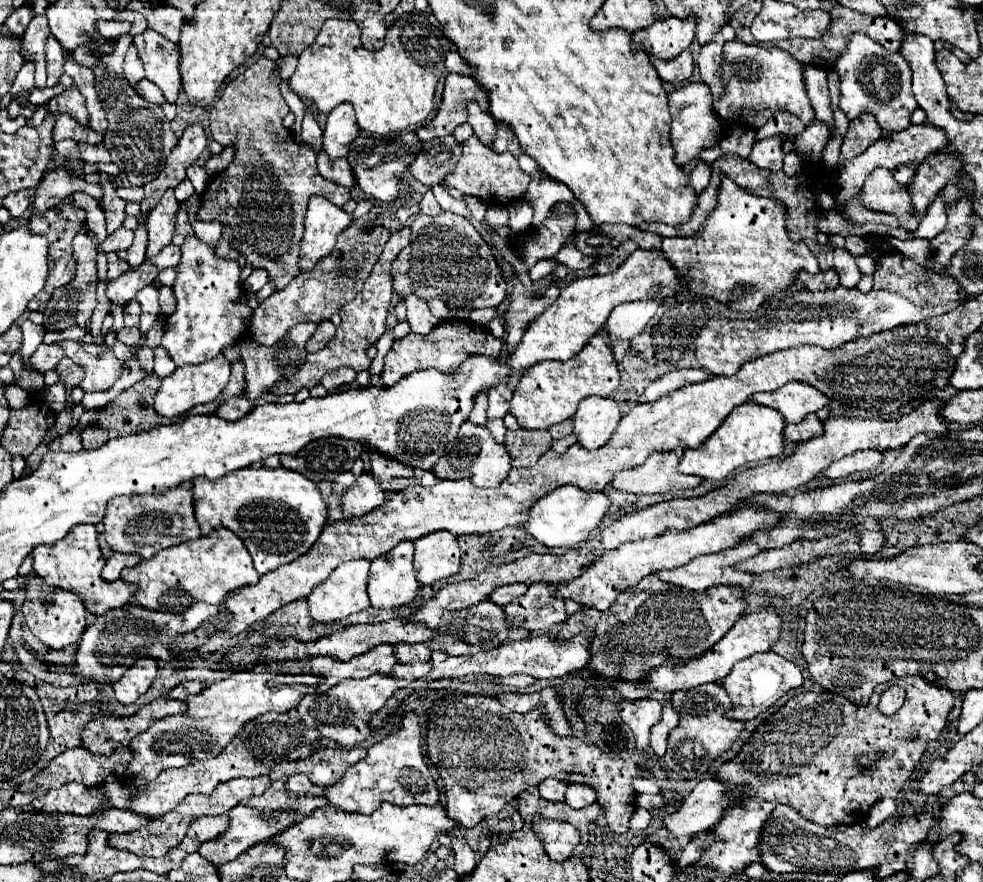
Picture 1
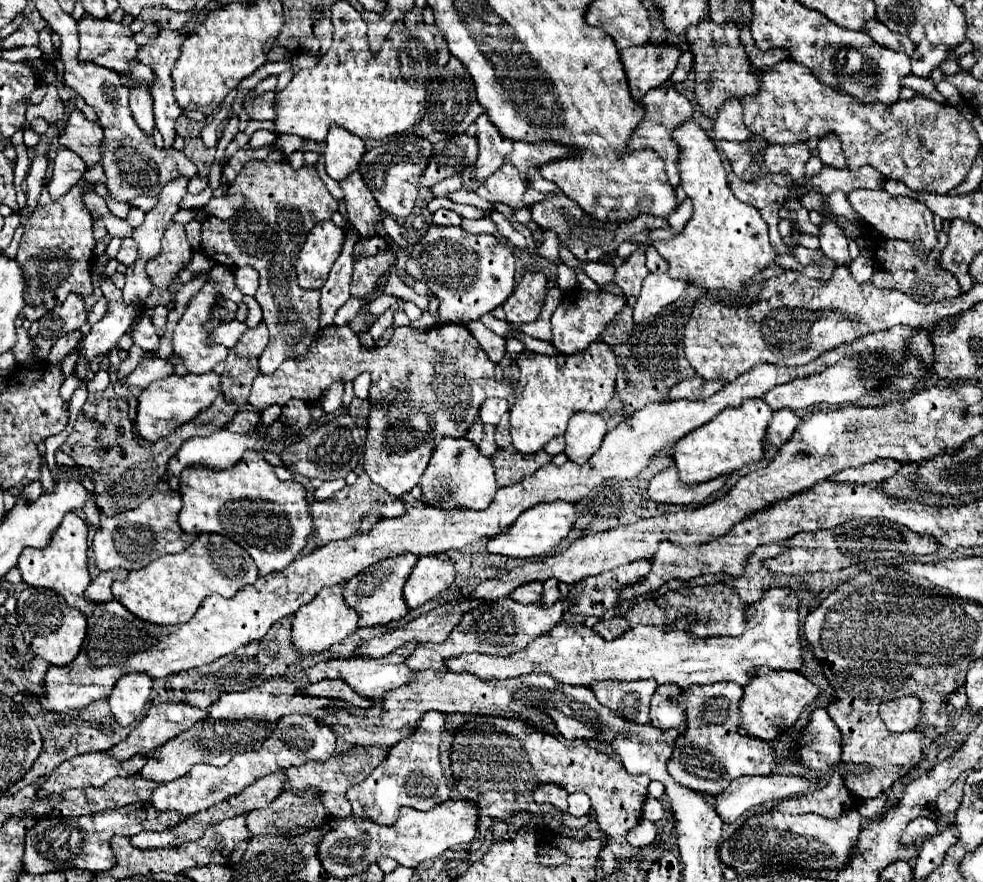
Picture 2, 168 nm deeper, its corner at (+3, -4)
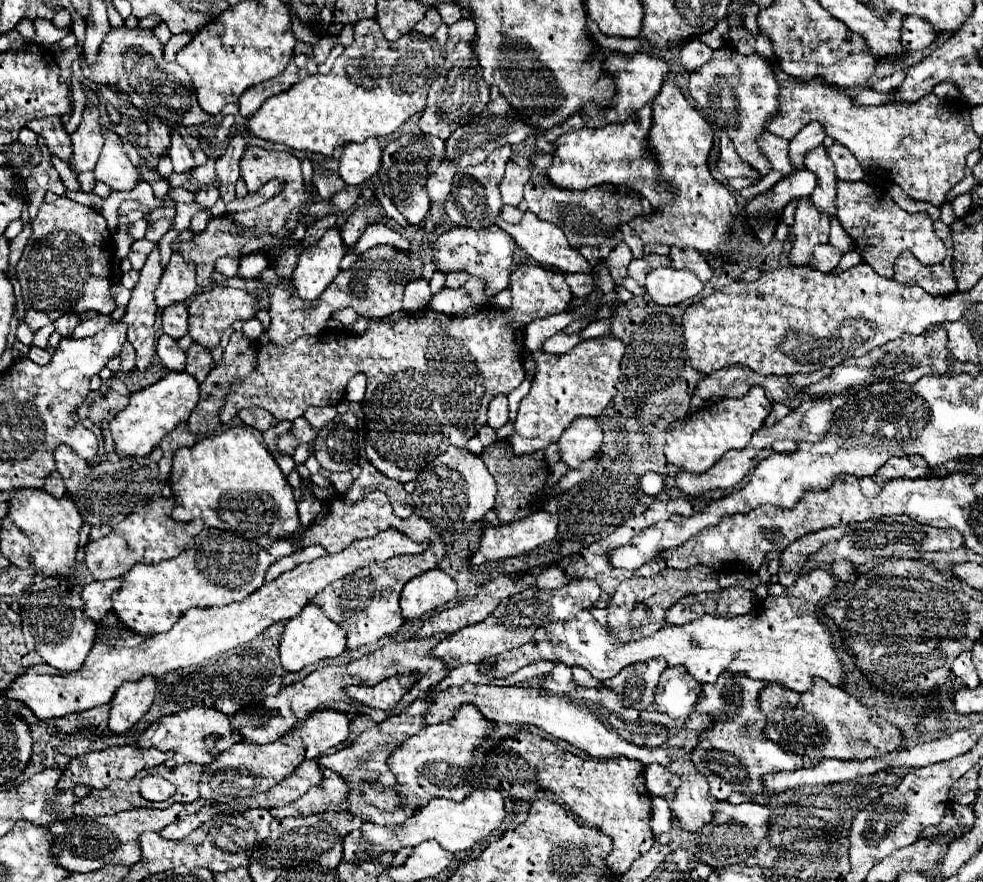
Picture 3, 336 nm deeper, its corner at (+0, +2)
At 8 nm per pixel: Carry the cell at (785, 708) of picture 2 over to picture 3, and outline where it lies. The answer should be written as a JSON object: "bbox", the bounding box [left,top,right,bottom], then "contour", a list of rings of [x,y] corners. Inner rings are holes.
{"bbox":[760,679,902,759],"contour":[[[814,679],[814,687],[806,693],[796,693],[780,685],[768,685],[760,693],[760,709],[766,715],[766,731],[764,735],[782,745],[786,751],[796,755],[806,755],[810,759],[874,759],[896,751],[902,747],[902,735],[898,727],[894,727],[888,719],[880,717],[876,711],[864,707],[856,697],[846,693],[844,689],[832,687],[828,681]]]}

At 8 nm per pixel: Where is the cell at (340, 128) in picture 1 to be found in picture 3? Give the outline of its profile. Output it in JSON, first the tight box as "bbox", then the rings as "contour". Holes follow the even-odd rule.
{"bbox":[340,139,382,185],"contour":[[[368,139],[366,143],[348,143],[340,157],[340,177],[346,185],[360,185],[370,179],[382,159],[382,147],[378,139]]]}

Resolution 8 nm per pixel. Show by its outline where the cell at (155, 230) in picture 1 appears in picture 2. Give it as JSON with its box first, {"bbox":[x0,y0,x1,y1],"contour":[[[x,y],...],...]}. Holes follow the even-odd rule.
{"bbox":[147,221,193,287],"contour":[[[171,221],[167,225],[167,231],[163,233],[159,255],[151,259],[151,263],[147,263],[147,273],[151,281],[157,287],[167,287],[177,277],[177,273],[185,267],[191,255],[193,251],[187,243],[183,225]]]}

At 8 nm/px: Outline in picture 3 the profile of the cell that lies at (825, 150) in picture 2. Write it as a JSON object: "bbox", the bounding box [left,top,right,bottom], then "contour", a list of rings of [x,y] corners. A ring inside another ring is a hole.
{"bbox":[826,145,866,181],"contour":[[[832,145],[826,149],[830,159],[836,165],[836,175],[838,179],[848,179],[848,181],[862,181],[866,177],[866,171],[858,165],[854,155],[844,147],[844,145]]]}

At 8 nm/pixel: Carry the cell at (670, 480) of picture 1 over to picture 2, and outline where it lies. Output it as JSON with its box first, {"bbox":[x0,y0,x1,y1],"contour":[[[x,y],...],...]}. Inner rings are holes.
{"bbox":[647,467,727,505],"contour":[[[677,467],[663,469],[657,473],[647,487],[649,499],[657,503],[675,503],[675,505],[689,505],[689,503],[701,503],[711,493],[719,491],[725,485],[727,477],[713,479],[711,483],[699,483],[699,485],[685,485],[677,477]]]}

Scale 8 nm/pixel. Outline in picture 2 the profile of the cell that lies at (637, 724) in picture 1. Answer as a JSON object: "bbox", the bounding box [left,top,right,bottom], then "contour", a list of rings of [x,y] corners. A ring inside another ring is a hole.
{"bbox":[589,681,655,723],"contour":[[[601,681],[589,685],[599,699],[601,705],[609,707],[615,715],[635,721],[635,723],[649,723],[649,701],[655,691],[655,681]]]}

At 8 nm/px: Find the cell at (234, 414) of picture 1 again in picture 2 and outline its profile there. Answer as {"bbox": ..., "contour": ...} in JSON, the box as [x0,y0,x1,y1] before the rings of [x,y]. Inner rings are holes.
{"bbox":[227,411,261,433],"contour":[[[239,411],[227,423],[227,429],[235,431],[235,433],[247,433],[247,431],[253,431],[259,421],[261,421],[261,413],[257,413],[257,411]]]}

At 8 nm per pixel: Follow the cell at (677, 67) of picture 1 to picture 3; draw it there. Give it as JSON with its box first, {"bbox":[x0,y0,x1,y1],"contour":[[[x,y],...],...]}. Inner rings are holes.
{"bbox":[680,39,712,71],"contour":[[[698,39],[686,41],[680,47],[680,61],[688,71],[694,71],[694,69],[702,67],[706,61],[710,61],[710,57],[712,57],[712,49]]]}

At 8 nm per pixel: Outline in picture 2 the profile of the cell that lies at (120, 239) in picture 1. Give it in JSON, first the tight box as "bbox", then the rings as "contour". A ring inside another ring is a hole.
{"bbox":[117,239,137,265],"contour":[[[123,239],[121,243],[121,249],[117,253],[117,261],[123,263],[123,265],[131,265],[137,257],[137,247],[135,247],[135,241],[133,239]]]}

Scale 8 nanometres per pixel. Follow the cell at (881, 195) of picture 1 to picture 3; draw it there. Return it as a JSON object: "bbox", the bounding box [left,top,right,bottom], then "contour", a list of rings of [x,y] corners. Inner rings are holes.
{"bbox":[836,181,946,279],"contour":[[[838,181],[836,209],[836,217],[850,239],[856,243],[854,249],[860,253],[862,261],[886,279],[894,277],[892,265],[902,251],[913,251],[924,265],[934,265],[944,260],[946,247],[934,233],[932,219],[926,213],[906,213],[886,191],[880,191],[866,181]]]}

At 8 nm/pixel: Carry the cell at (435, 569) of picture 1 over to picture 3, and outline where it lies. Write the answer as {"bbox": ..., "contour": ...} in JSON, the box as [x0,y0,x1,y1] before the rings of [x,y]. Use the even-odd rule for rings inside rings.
{"bbox":[400,569,456,621],"contour":[[[432,569],[432,571],[426,571],[418,577],[414,577],[410,583],[404,585],[402,589],[402,595],[400,595],[400,609],[402,609],[402,617],[404,621],[414,621],[414,619],[420,619],[424,613],[430,613],[438,607],[442,607],[444,603],[452,601],[456,597],[456,583],[440,569]]]}

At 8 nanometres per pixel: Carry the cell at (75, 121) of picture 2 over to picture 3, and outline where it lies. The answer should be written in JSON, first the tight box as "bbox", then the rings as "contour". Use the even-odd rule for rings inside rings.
{"bbox":[94,131,140,191],"contour":[[[114,131],[112,135],[106,135],[106,145],[96,163],[94,177],[96,181],[110,185],[114,191],[132,191],[140,183],[140,173],[130,163],[122,149],[122,141]]]}

